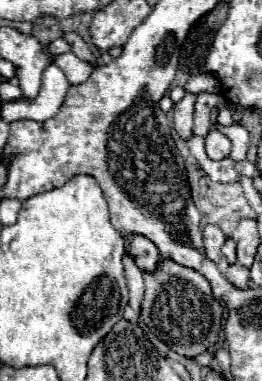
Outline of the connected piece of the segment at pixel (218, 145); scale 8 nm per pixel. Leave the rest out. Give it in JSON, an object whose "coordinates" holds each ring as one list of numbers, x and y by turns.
{"coordinates":[[212,129,206,135,206,153,214,161,220,161,220,159,228,157,230,155,230,139,224,133]]}

